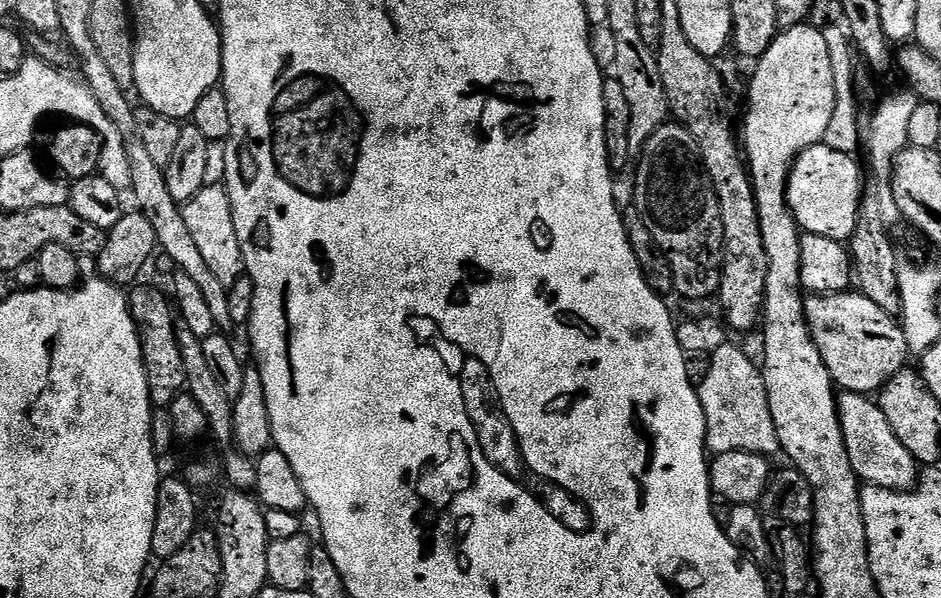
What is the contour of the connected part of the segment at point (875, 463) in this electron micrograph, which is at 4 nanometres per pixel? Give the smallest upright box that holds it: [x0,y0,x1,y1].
[838,390,919,491]

